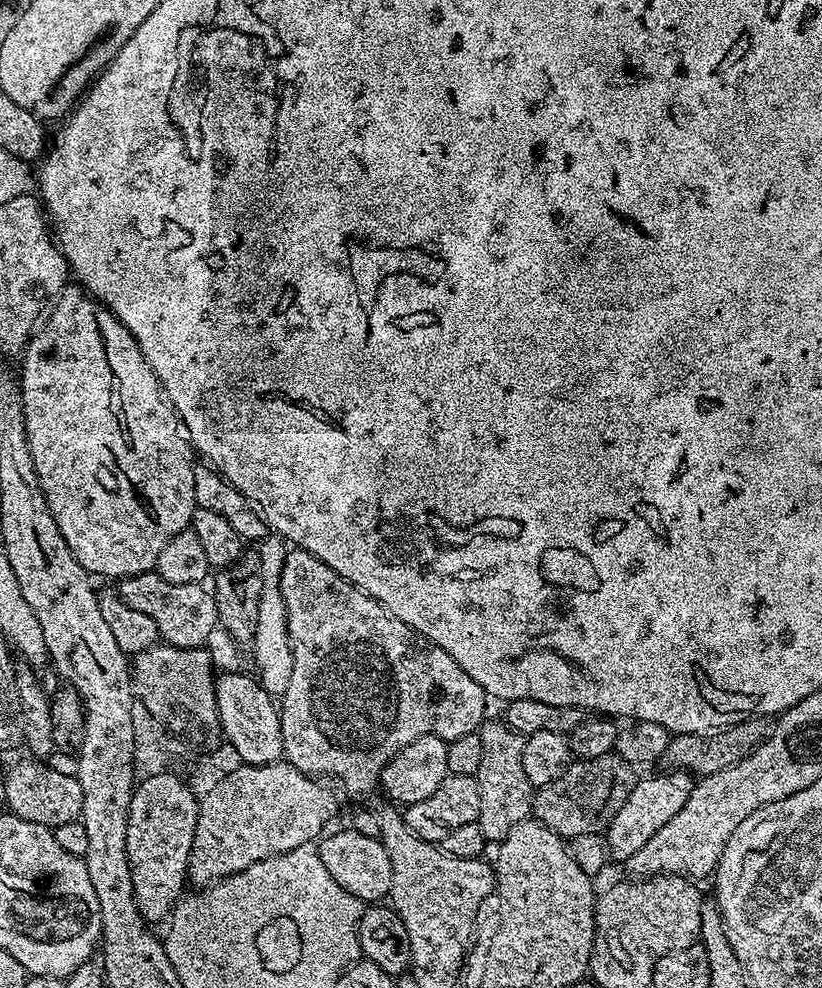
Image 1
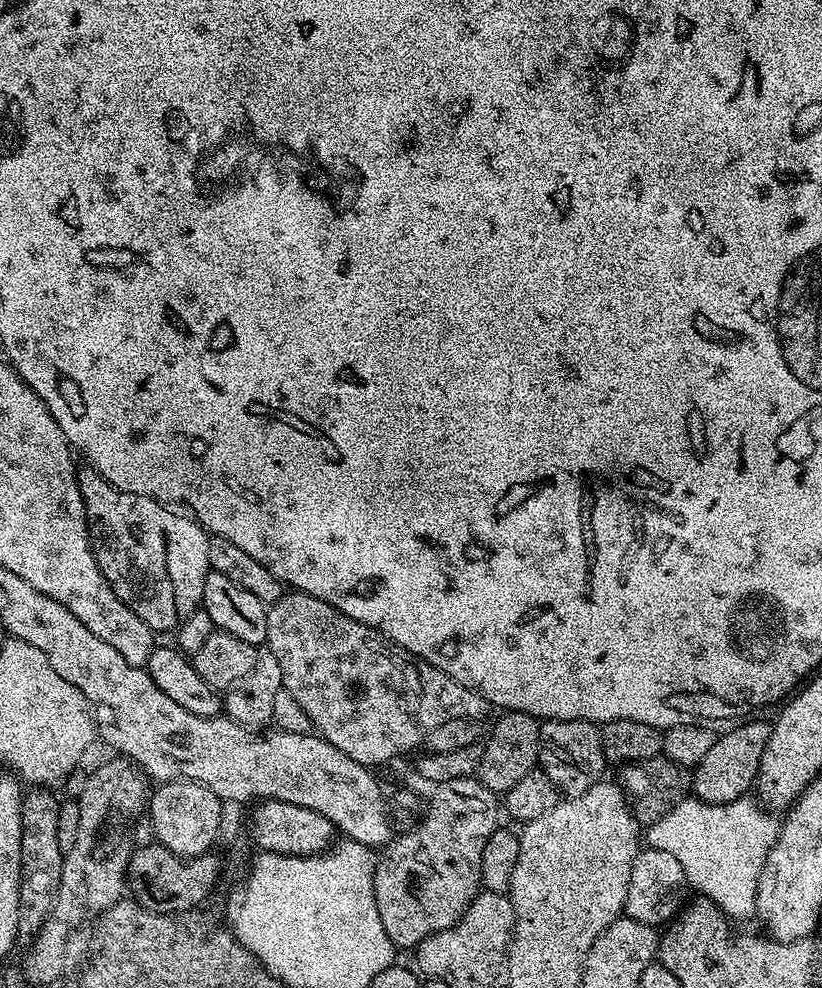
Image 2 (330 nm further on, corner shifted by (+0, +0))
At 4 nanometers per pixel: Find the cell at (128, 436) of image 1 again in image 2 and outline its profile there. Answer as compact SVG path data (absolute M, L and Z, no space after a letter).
M84 466L79 469L78 479L80 489L82 490L82 498L84 505L88 511L88 538L92 542L92 553L98 562L98 566L102 570L102 574L106 578L106 582L110 582L110 586L114 590L114 594L118 594L118 598L126 606L130 606L130 610L134 610L134 614L138 614L138 618L142 618L142 622L146 622L146 626L150 626L153 633L160 632L171 633L173 629L179 625L181 619L190 614L194 614L201 607L204 599L204 583L209 574L208 567L208 538L209 533L205 532L204 527L198 523L191 515L185 514L183 511L171 512L161 501L155 498L149 498L144 494L134 492L119 492L110 482L106 482L95 472L90 466Z

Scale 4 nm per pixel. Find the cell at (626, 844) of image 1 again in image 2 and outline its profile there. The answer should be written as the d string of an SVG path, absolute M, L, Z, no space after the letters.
M748 720L737 728L729 728L717 735L706 758L702 758L702 762L691 769L691 791L695 799L705 800L708 804L725 804L745 799L753 791L762 754L766 750L766 742L770 742L771 733L772 725L768 720Z

